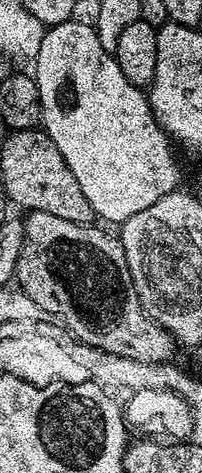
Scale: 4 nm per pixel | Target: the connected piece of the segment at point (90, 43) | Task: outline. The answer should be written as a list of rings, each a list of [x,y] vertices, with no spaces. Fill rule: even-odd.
[[[74,17],[52,24],[41,39],[35,60],[41,102],[39,119],[42,124],[45,122],[45,134],[57,143],[59,153],[63,153],[71,173],[75,173],[75,181],[79,181],[79,189],[83,189],[83,197],[93,207],[94,216],[101,218],[102,215],[106,224],[120,225],[178,186],[177,163],[173,160],[175,147],[169,136],[158,128],[146,92],[123,77],[116,58],[99,45],[96,30],[79,19]]]

